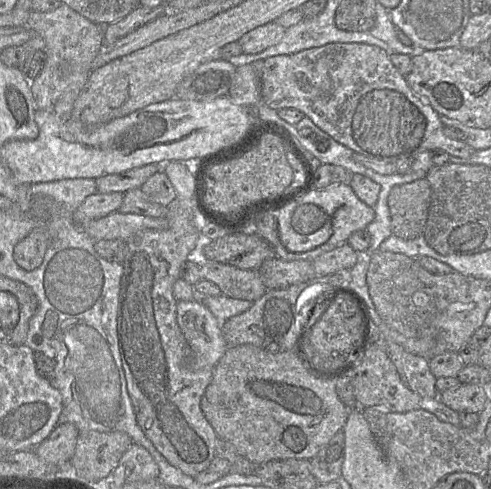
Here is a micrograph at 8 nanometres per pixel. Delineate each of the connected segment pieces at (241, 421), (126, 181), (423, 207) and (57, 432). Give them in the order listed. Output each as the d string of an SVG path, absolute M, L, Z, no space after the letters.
M245 344L228 347L222 358L214 367L213 378L206 388L200 402L201 410L219 438L232 443L238 455L245 457L255 465L260 465L272 460L285 459L312 459L341 429L346 423L350 408L347 407L338 397L335 389L335 380L318 379L312 376L303 367L300 360L292 351L272 353L259 347Z
M162 161L119 173L102 175L95 179L96 192L124 193L131 189L140 188L152 175L159 171L164 171L167 162Z
M426 178L394 186L388 196L392 234L403 240L424 235L430 202Z
M72 423L57 425L50 435L43 440L35 452L44 462L61 465L70 461L74 455L79 429Z

